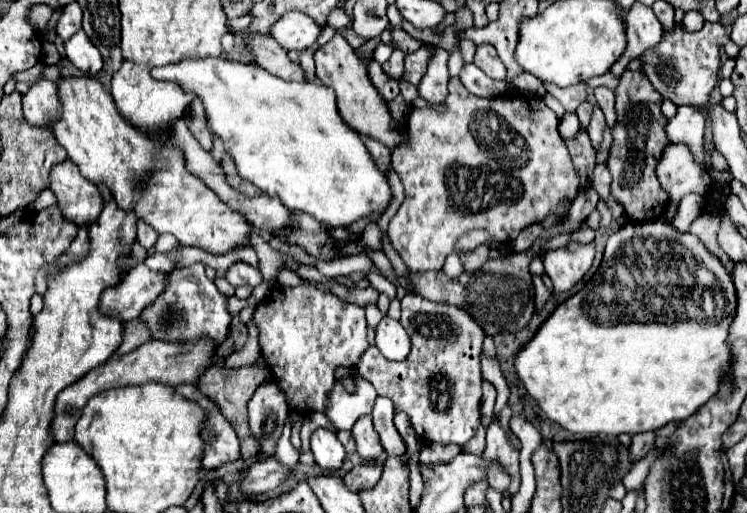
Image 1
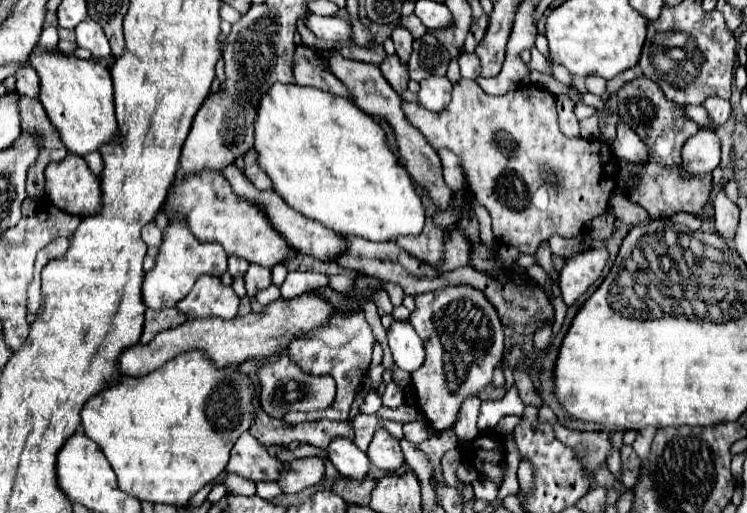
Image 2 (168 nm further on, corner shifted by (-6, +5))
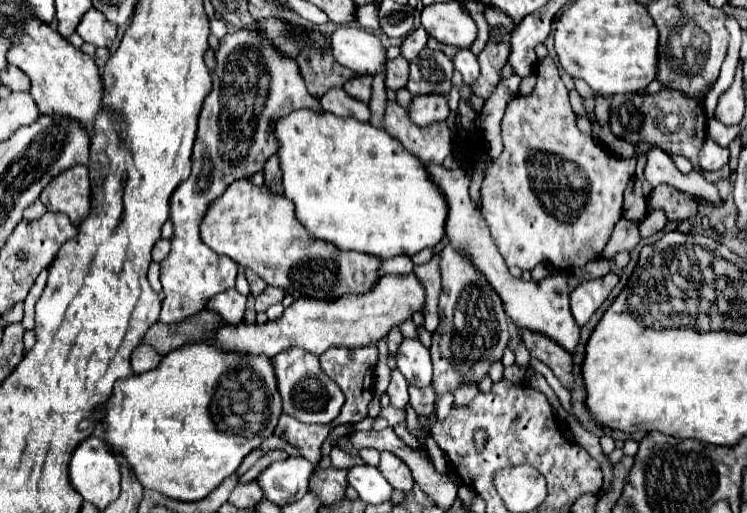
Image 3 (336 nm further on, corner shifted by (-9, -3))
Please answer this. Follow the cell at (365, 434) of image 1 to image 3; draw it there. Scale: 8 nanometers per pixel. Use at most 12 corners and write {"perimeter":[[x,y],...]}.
{"perimeter":[[383,451],[379,471],[399,491],[413,487],[409,467]]}

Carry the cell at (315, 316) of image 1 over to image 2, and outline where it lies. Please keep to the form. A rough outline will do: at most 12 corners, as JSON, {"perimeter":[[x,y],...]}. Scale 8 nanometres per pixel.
{"perimeter":[[362,311],[336,315],[290,343],[310,375],[338,385],[326,411],[286,423],[348,421],[376,339]]}

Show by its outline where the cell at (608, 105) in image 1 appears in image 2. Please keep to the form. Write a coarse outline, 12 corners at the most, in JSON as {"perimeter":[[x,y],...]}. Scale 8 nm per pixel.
{"perimeter":[[622,119],[612,151],[626,163],[648,163],[646,145]]}

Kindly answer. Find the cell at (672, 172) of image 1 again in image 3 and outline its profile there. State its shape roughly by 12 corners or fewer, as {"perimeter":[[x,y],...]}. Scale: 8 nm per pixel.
{"perimeter":[[707,139],[699,153],[703,171],[729,163],[729,149]]}

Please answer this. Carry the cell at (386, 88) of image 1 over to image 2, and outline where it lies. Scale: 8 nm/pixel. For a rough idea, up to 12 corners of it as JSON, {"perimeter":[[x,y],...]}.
{"perimeter":[[398,55],[386,57],[380,71],[396,93],[408,85],[408,67]]}

